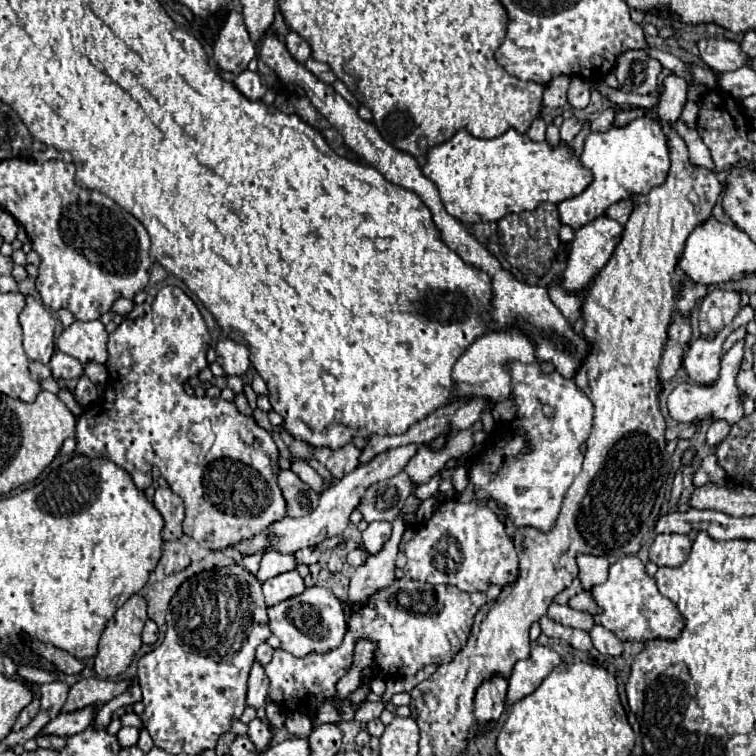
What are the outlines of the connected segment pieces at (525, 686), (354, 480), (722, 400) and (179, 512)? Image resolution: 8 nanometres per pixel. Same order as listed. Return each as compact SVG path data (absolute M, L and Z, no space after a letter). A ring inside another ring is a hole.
M532 644L530 656L526 660L516 662L512 676L508 678L510 686L506 696L506 708L532 694L540 686L540 682L552 672L552 668L556 668L560 662L562 660L554 650L544 648L540 644Z
M406 444L406 446L400 446L400 448L392 448L388 452L382 452L380 456L376 456L374 460L370 460L368 464L362 464L358 466L354 472L350 472L348 476L344 476L342 480L338 480L336 484L328 486L326 492L322 492L320 496L320 504L316 510L312 510L308 516L302 516L302 518L282 518L274 524L268 526L268 530L248 538L248 540L240 540L236 544L238 552L242 556L252 556L252 554L258 554L258 552L280 552L280 554L294 554L296 550L300 548L310 548L318 542L322 542L324 538L330 538L330 536L336 536L336 534L342 534L350 522L350 514L358 508L364 492L368 486L380 482L380 480L388 480L392 476L396 476L398 472L402 472L408 464L408 460L418 452L418 448L422 448L426 444Z
M738 340L724 356L722 356L722 370L720 370L720 378L714 386L700 386L700 384L688 384L682 382L678 384L670 396L668 396L668 412L676 422L684 422L690 424L694 420L726 420L730 424L736 424L744 412L742 412L742 404L738 398L738 388L736 388L736 374L740 372L740 364L742 364L742 356L744 356L744 340Z
M156 488L154 494L154 506L164 516L164 540L176 540L182 538L182 520L184 520L184 502L180 496L176 496L170 488Z

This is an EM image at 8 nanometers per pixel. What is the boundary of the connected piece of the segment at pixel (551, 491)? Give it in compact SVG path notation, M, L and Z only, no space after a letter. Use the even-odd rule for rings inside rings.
M508 364L512 376L512 392L516 396L518 416L510 422L506 438L490 438L486 452L470 466L470 480L474 482L478 498L490 498L504 506L516 526L534 526L542 532L550 530L560 514L562 496L580 472L582 454L580 444L592 430L592 402L576 388L572 380L564 380L558 372L542 374L538 364ZM542 404L550 404L556 414L546 418ZM522 434L530 436L532 452L520 454L524 446Z

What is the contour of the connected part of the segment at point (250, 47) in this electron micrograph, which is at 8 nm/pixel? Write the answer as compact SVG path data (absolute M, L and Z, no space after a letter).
M230 12L224 28L214 44L214 60L222 70L240 74L256 56L256 46L250 42L240 12Z

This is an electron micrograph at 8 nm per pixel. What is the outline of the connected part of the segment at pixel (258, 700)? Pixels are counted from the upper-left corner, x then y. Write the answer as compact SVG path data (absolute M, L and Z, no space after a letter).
M254 664L252 666L252 672L250 672L250 680L248 680L248 698L246 698L246 704L248 706L254 706L254 708L260 708L266 704L266 698L268 698L268 676L264 672L264 666L262 664Z

